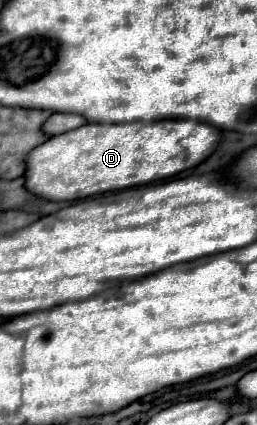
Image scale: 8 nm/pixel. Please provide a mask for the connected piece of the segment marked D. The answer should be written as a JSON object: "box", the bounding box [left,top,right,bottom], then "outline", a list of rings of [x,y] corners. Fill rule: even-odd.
{"box":[26,119,220,201],"outline":[[[162,119],[152,123],[86,123],[50,137],[26,159],[26,187],[50,201],[78,201],[174,177],[208,159],[220,143],[220,129],[202,121]]]}

